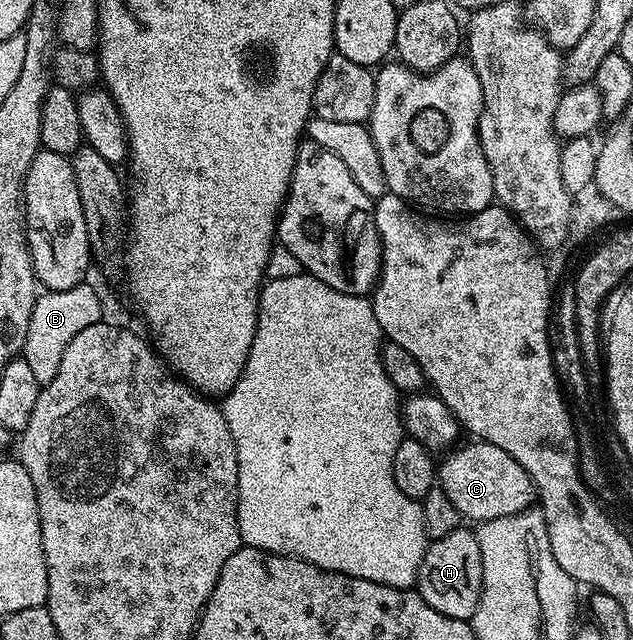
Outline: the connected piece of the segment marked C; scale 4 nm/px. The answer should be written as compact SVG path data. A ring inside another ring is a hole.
M467 441L471 442L456 445L437 466L437 485L453 500L453 506L464 519L472 518L475 524L497 520L506 514L519 514L536 501L529 472L525 472L509 452L497 448L497 444Z

